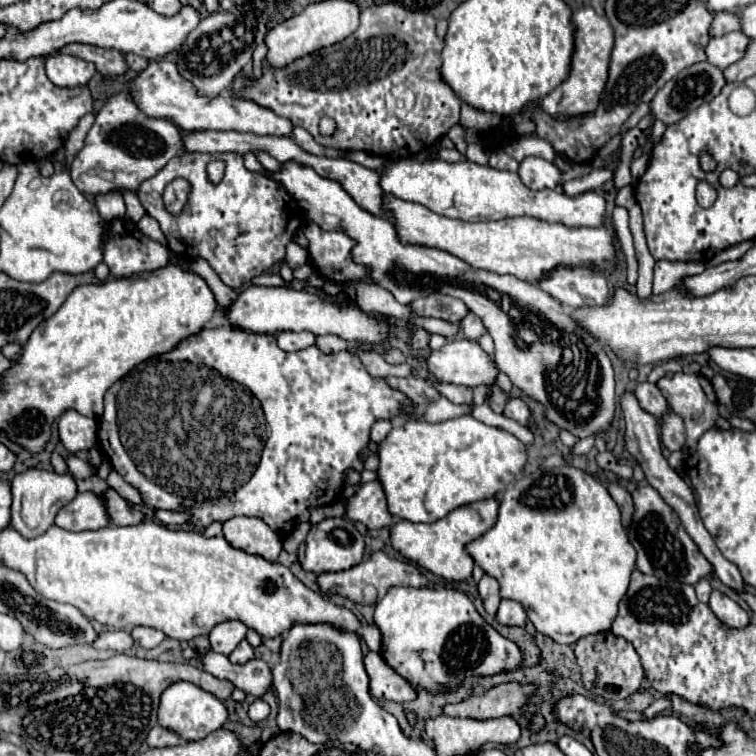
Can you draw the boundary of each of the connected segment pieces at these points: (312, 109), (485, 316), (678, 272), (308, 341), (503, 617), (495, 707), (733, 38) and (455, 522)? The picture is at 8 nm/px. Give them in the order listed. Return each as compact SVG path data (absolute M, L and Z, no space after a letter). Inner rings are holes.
M397 3L369 7L361 11L359 29L347 39L331 45L329 49L323 47L307 57L295 59L291 65L285 65L283 69L275 69L263 63L263 75L259 79L253 79L253 77L235 79L231 85L231 91L235 97L255 101L265 109L271 109L275 115L289 119L293 125L307 129L319 145L333 147L339 151L365 151L369 155L377 155L383 159L415 157L423 153L427 147L431 147L433 143L437 143L443 135L447 135L451 127L459 125L459 115L463 105L459 95L441 77L443 39L437 37L435 23L437 19L433 15L403 9ZM399 83L405 83L409 87L413 85L411 89L417 95L417 103L411 109L411 113L405 115L405 119L389 115L385 107L385 99L391 87ZM323 115L333 117L337 123L337 131L331 137L321 137L317 131L319 119Z
M291 161L283 165L281 173L271 173L271 177L293 195L305 215L321 229L347 233L355 241L351 253L353 261L357 265L365 265L369 279L391 291L399 303L413 303L431 291L461 299L475 315L481 317L493 337L495 363L499 371L509 375L511 383L527 397L543 405L545 419L549 423L555 423L559 429L567 429L579 439L595 437L611 427L615 417L615 381L611 361L603 345L549 293L543 293L537 285L529 285L511 275L495 275L473 269L447 251L399 241L397 229L391 221L363 211L337 181L323 179L309 167L301 167Z
M657 261L655 263L655 279L653 279L653 295L663 295L673 289L673 285L687 277L701 273L705 269L703 263L687 263L687 261Z
M281 331L277 337L277 343L283 351L301 351L301 349L315 345L315 335L309 331L301 331L301 333Z
M503 599L501 605L499 605L499 611L497 611L497 619L499 619L501 625L525 627L525 623L527 623L527 611L517 601Z
M517 683L497 685L485 693L473 695L467 701L447 705L445 715L449 717L463 717L463 719L499 719L505 715L519 715L523 703L527 701L527 693L533 691L533 687L521 687Z
M743 31L727 33L727 37L713 37L705 49L707 61L725 69L743 57L749 43L751 39Z
M491 497L487 501L467 503L463 507L457 507L435 523L399 521L391 529L391 543L403 557L417 563L419 567L423 567L439 577L445 577L449 581L465 581L465 579L471 579L471 573L475 567L475 561L467 553L465 547L467 547L467 543L475 541L475 537L481 537L483 533L487 533L487 529L491 529L491 525L495 525L497 509L499 509L497 497Z

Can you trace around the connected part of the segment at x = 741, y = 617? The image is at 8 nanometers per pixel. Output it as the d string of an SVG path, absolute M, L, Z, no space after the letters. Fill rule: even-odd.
M713 591L711 593L709 607L711 607L711 611L723 623L727 623L733 629L739 629L739 627L747 627L749 625L749 613L737 601L733 601L729 595L725 595L721 591Z

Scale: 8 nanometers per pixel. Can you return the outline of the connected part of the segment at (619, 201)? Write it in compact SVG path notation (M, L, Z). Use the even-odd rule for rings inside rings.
M627 185L627 187L619 189L619 193L617 193L617 199L615 199L615 205L617 205L617 207L625 207L625 209L629 209L633 203L635 203L633 187L631 187L631 185Z

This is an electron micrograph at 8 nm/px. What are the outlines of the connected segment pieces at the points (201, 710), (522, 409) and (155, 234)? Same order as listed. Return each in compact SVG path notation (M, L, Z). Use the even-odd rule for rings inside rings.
M179 681L171 687L167 687L161 695L159 725L163 725L165 729L175 731L183 741L199 741L199 739L207 737L209 733L221 729L225 725L227 717L229 717L227 707L213 693L207 693L205 689L199 689L199 685Z
M509 399L505 407L505 417L515 419L521 425L527 425L529 421L529 407L521 399Z
M145 215L145 217L137 223L137 227L139 227L147 237L151 237L153 241L159 241L161 245L165 245L165 247L169 249L169 245L167 245L167 237L163 237L163 231L159 229L159 223L157 223L153 217Z

